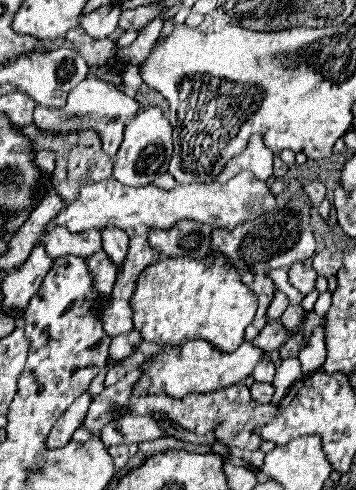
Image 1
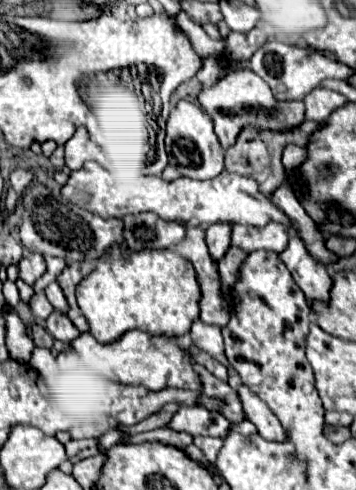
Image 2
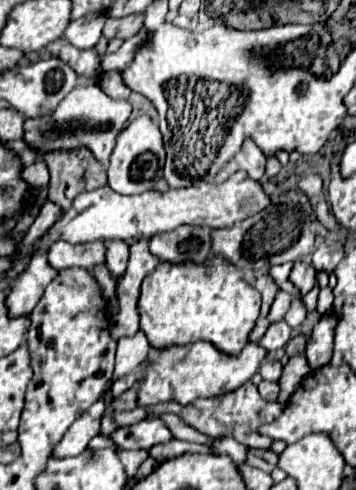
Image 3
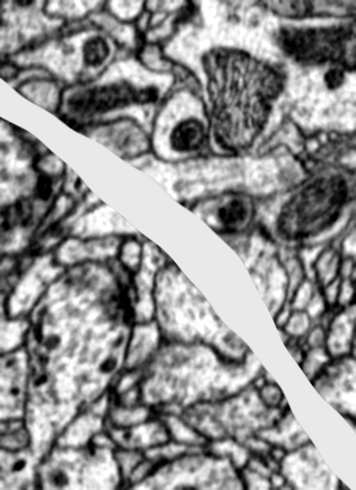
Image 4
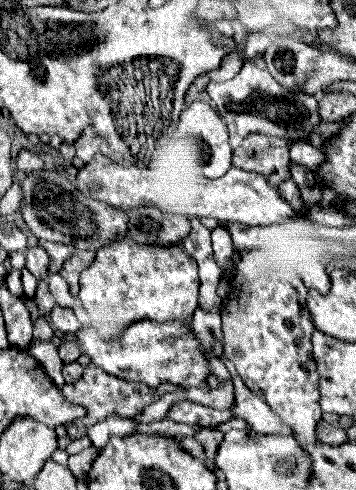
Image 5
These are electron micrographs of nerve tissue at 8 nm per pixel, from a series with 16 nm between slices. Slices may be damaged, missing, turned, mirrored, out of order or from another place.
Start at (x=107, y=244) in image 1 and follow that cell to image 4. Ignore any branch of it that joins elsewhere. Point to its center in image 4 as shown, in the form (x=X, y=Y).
(x=131, y=254)

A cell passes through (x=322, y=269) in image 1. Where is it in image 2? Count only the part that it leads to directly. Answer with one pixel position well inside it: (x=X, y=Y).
(x=7, y=251)

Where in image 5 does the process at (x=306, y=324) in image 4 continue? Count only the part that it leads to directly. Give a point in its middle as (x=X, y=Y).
(x=62, y=320)

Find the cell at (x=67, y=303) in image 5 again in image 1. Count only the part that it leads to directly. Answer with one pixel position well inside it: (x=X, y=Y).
(x=277, y=308)

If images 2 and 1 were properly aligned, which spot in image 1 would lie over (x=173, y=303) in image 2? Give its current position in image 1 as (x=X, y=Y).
(x=159, y=311)

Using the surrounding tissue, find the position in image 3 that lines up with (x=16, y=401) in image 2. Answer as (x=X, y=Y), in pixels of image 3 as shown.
(x=324, y=407)

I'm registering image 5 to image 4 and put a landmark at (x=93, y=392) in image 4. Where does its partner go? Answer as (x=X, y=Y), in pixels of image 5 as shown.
(x=250, y=378)

